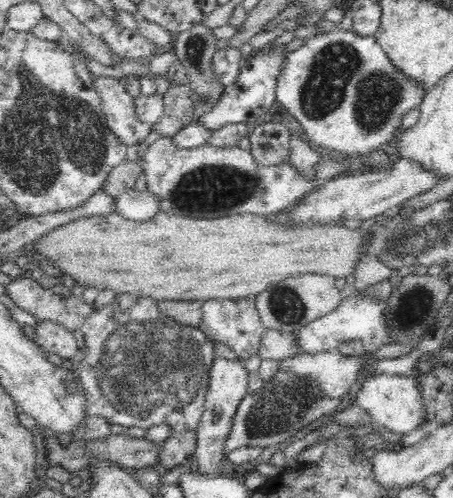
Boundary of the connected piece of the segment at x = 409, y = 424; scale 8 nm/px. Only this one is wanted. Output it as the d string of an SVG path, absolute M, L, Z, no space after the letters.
M380 373L366 377L353 393L354 403L360 406L382 428L398 436L408 436L418 430L426 420L426 407L422 404L420 385L412 375Z

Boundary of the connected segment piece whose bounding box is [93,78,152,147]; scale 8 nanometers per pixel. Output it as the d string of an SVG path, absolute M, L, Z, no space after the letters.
M94 78L93 85L101 98L108 127L120 142L126 147L144 143L152 128L138 120L134 111L135 98L129 96L122 84L112 78Z

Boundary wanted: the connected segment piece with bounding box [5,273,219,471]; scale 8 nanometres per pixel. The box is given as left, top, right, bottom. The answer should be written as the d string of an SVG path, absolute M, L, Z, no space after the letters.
M27 273L21 278L14 278L10 284L5 285L5 294L8 294L8 296L14 300L18 308L30 312L34 318L38 320L54 320L66 325L71 331L80 330L82 334L85 334L84 349L80 351L79 356L73 359L72 371L83 390L86 415L98 415L99 417L105 418L111 425L120 424L120 426L126 426L126 428L137 426L138 428L144 428L144 430L146 430L151 426L156 426L156 424L166 424L168 428L172 428L170 440L165 444L165 447L160 448L157 452L157 468L161 471L169 470L177 464L183 464L186 462L188 456L194 455L198 442L198 426L205 409L206 394L208 394L210 372L213 370L215 361L219 358L219 354L214 352L212 339L206 333L202 332L199 327L191 327L178 322L176 319L165 318L164 314L160 313L157 308L157 301L152 300L152 298L146 296L146 294L120 293L120 296L117 295L114 300L105 301L104 307L96 307L93 303L88 304L88 302L85 302L81 297L74 297L68 292L61 291L59 288L50 287L46 289L40 284L38 279L31 278Z

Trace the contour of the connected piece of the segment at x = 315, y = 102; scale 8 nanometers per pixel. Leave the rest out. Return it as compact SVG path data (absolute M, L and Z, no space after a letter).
M341 26L305 39L302 46L289 53L277 91L277 101L298 120L314 145L354 157L366 157L396 140L403 131L404 116L419 108L426 96L427 88L394 65L374 35L359 35Z

